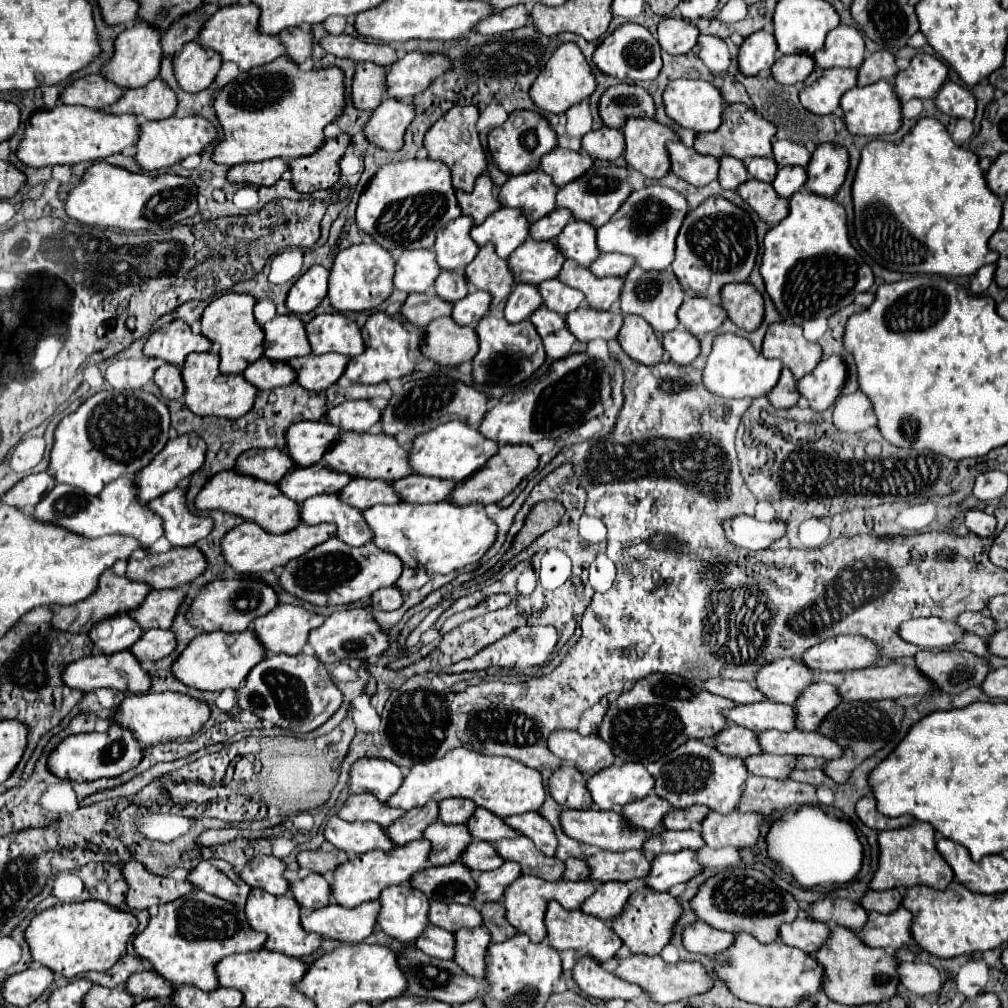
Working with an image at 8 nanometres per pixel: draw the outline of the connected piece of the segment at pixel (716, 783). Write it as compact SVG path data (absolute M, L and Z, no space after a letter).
M700 739L686 741L666 757L650 763L648 773L654 777L652 793L660 799L666 799L672 807L684 809L698 803L718 813L730 813L736 809L736 801L740 801L740 793L748 777L748 771L744 769L740 757L716 753L716 749L712 749L712 743Z

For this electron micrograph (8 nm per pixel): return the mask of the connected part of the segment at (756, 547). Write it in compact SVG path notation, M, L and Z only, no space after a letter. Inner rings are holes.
M740 515L734 517L732 521L726 521L724 531L728 541L732 541L734 545L750 551L760 551L768 549L774 541L778 541L786 533L786 523L784 521L762 523L756 517Z

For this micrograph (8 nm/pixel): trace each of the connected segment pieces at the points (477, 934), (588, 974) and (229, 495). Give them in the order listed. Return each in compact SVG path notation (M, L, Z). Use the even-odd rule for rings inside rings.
M474 927L474 929L458 929L454 933L456 941L456 953L454 961L472 977L484 979L484 949L490 943L488 933L484 929Z
M584 955L582 959L578 957L574 969L572 969L572 979L576 981L576 985L588 995L588 997L596 997L602 1001L610 1001L610 999L634 999L638 995L642 995L642 989L638 985L620 981L614 973L604 971L592 957Z
M238 471L218 473L204 485L204 489L196 497L196 509L200 511L212 511L212 509L224 509L228 513L240 515L246 521L254 521L260 527L264 527L268 533L288 533L290 529L296 529L300 521L300 505L292 499L288 499L284 493L280 493L278 485L260 481L256 477L248 477Z

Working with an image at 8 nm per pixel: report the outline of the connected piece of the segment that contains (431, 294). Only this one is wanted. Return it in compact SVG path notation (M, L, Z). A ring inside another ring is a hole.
M430 289L428 293L410 293L402 307L402 315L422 329L430 321L438 317L446 317L450 313L452 313L452 303L438 297L434 289Z

